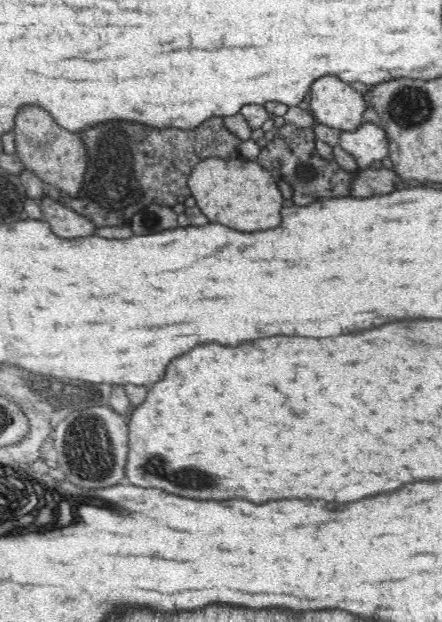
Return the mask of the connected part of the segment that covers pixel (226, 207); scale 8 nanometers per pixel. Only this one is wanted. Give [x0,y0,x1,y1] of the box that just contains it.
[188,156,284,232]

